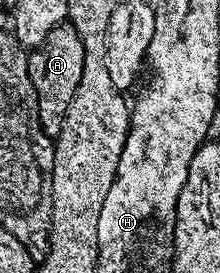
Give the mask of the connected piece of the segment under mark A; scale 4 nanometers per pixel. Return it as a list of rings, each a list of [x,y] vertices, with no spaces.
[[[68,22],[55,26],[42,44],[29,52],[29,77],[35,86],[39,122],[50,138],[56,138],[63,130],[71,98],[75,98],[75,90],[81,85],[84,57],[83,38],[79,38],[79,30]]]

